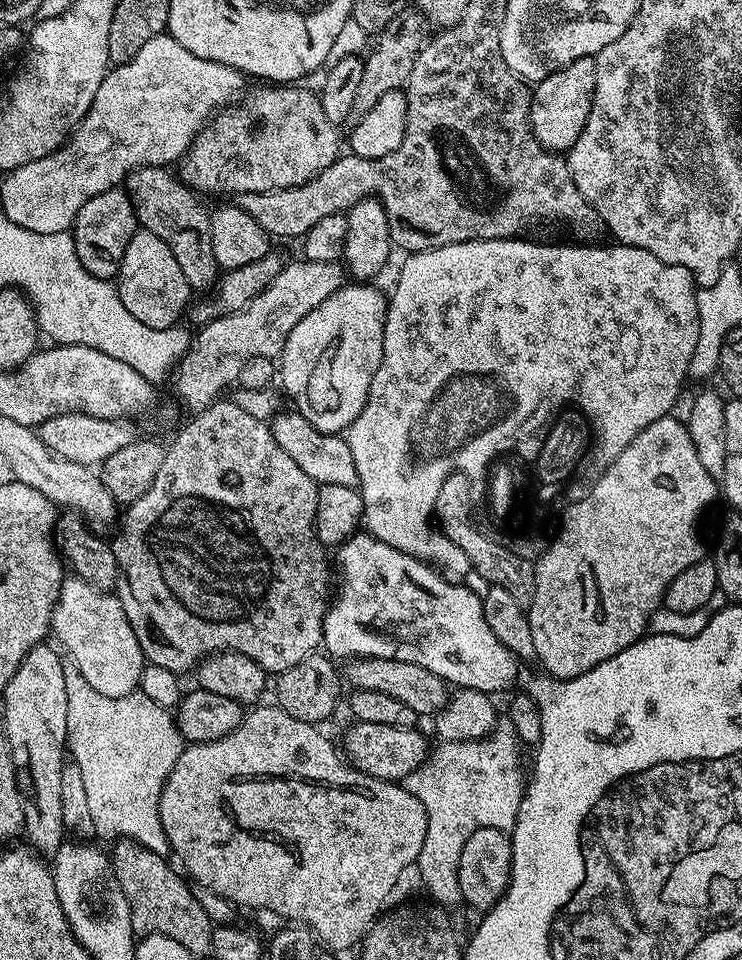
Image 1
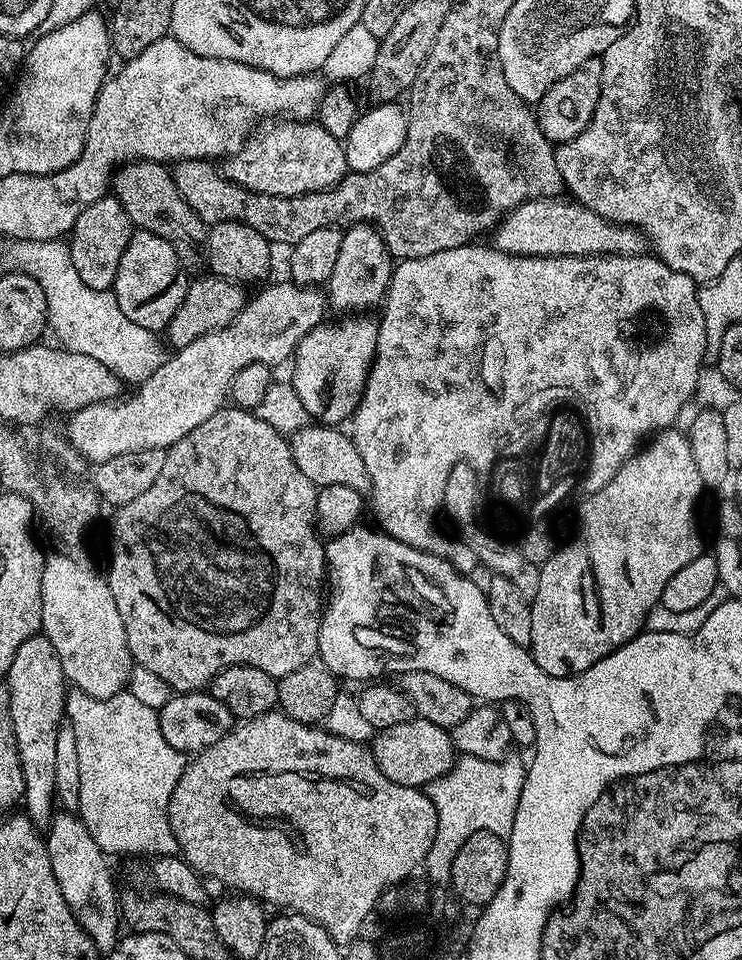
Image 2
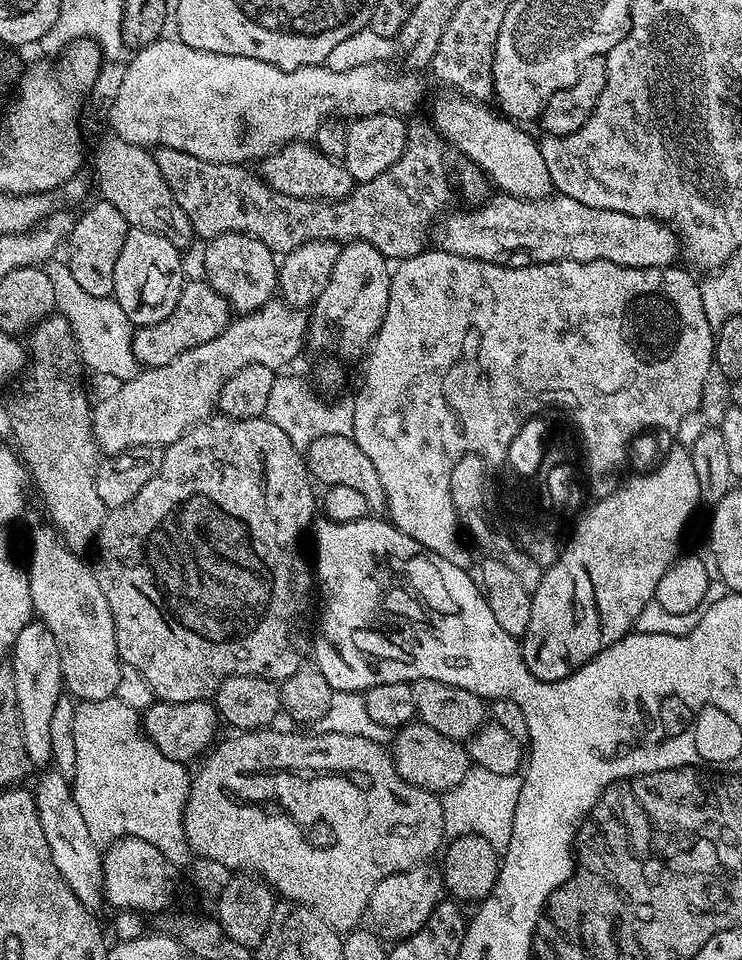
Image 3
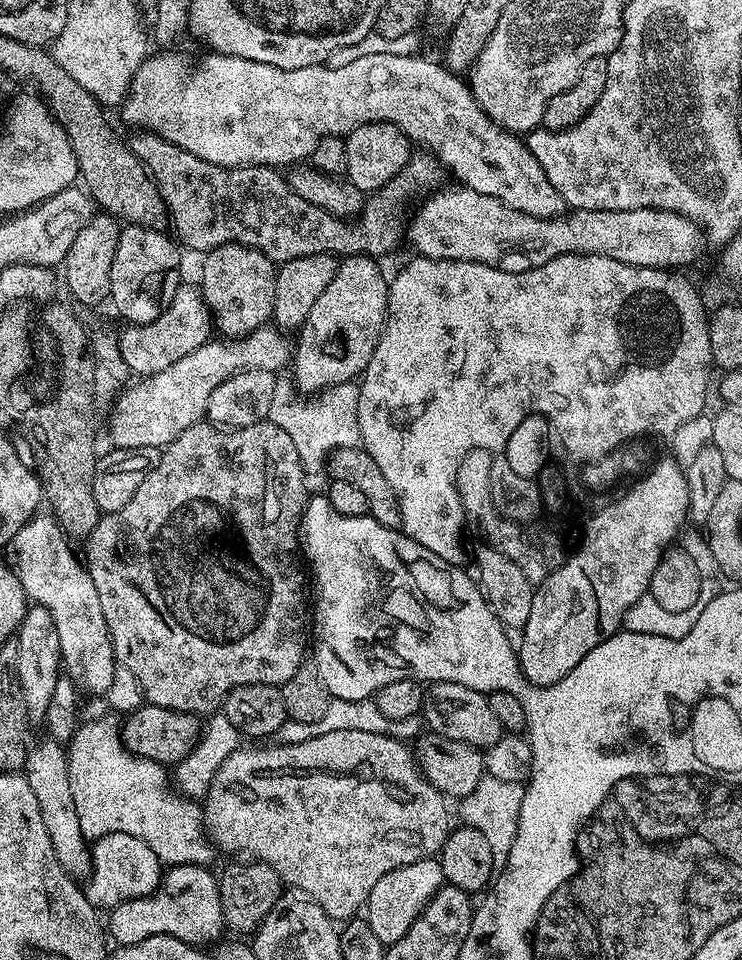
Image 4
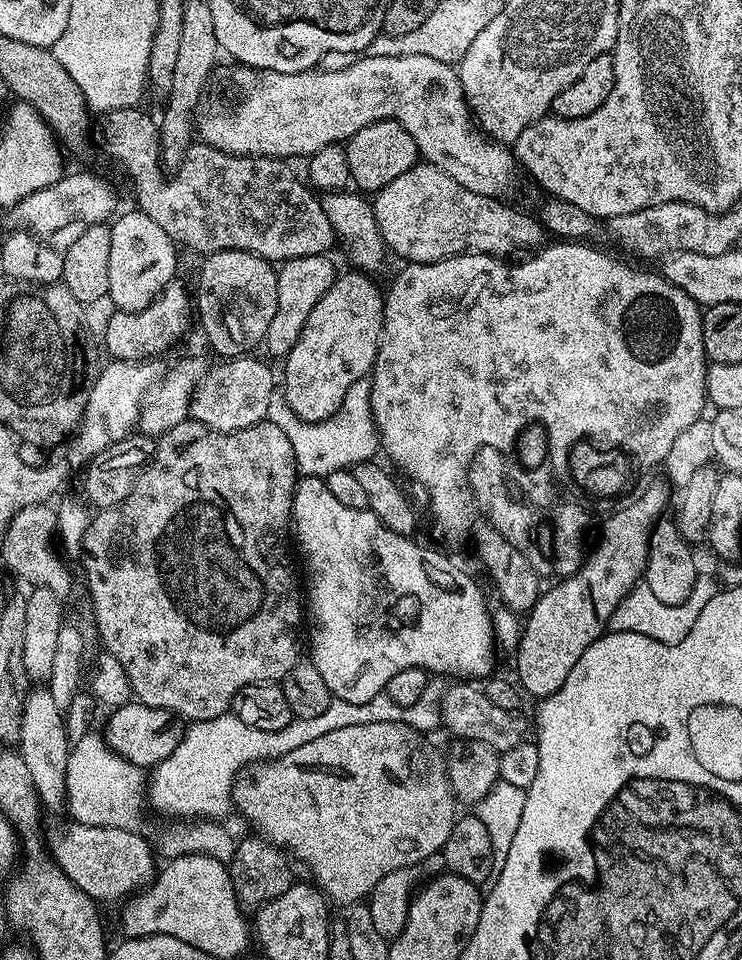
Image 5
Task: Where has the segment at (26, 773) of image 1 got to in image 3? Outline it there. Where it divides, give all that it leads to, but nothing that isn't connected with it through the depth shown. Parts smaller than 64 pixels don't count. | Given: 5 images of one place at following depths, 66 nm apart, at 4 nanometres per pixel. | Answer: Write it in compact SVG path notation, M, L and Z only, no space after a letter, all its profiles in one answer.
M39 622L22 626L22 634L18 634L10 653L10 663L14 674L14 694L18 694L18 714L22 742L26 742L26 754L33 766L51 765L50 717L54 715L54 706L58 706L58 698L65 687L54 634L50 634L46 625Z

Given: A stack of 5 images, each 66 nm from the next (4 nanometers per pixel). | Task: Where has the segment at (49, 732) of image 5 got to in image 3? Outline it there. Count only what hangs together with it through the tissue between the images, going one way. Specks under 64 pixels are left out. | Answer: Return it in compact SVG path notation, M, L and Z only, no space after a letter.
M55 768L47 769L36 782L32 793L38 818L49 843L54 866L58 867L63 880L74 890L75 897L90 911L97 911L104 904L103 851L90 837L90 830L83 821L78 804L74 800L69 779Z

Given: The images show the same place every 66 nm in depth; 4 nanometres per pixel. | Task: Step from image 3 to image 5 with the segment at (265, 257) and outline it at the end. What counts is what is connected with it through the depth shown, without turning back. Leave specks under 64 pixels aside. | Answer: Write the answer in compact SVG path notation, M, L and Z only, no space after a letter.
M222 250L221 252L213 252L203 257L204 265L200 268L200 277L196 280L196 294L194 290L194 312L198 317L198 324L200 320L200 328L204 331L204 336L208 339L208 344L214 351L220 355L220 358L235 358L237 356L247 356L253 351L252 347L256 343L258 345L265 339L267 330L270 328L270 322L273 321L275 311L278 308L278 276L277 269L271 263L262 258L258 258L249 252L242 250Z

